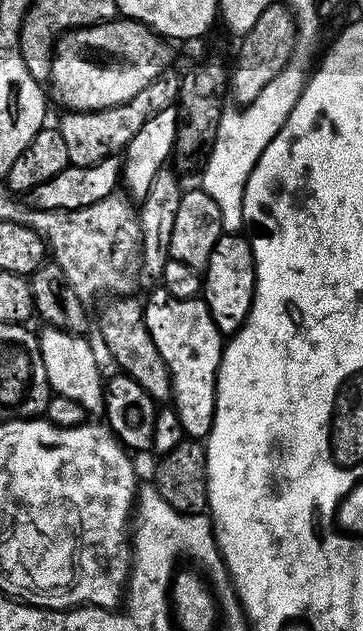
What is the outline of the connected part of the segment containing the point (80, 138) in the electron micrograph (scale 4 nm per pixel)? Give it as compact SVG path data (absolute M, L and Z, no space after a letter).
M164 74L151 81L145 90L141 90L129 102L119 104L115 108L105 110L67 110L64 116L57 121L61 138L65 138L65 150L69 154L69 165L80 168L93 166L105 158L122 153L127 143L145 126L147 119L157 110L174 105L179 94L180 77Z

